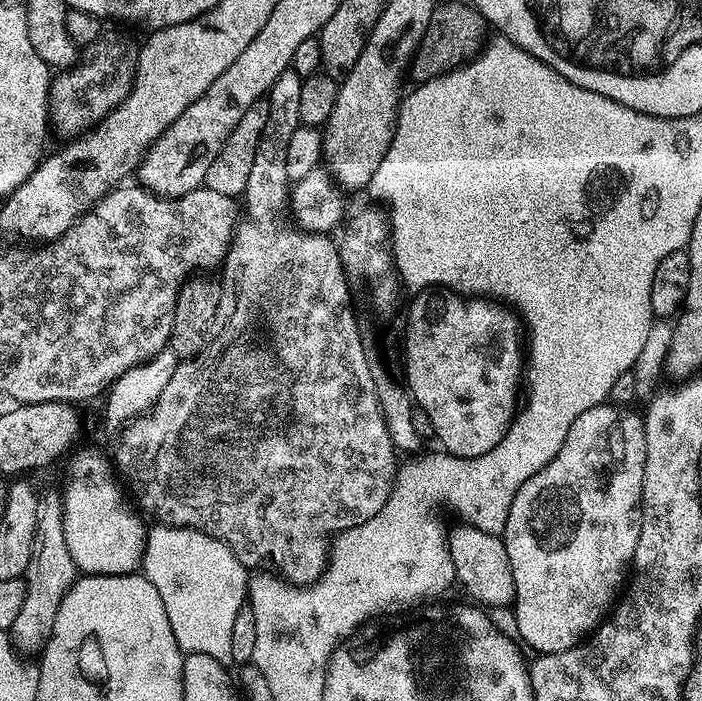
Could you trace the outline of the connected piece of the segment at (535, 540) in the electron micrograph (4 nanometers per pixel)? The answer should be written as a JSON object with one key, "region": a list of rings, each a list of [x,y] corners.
{"region":[[[605,402],[589,408],[585,413],[578,414],[566,434],[566,442],[562,442],[562,450],[538,474],[534,474],[514,494],[514,502],[510,502],[510,514],[506,518],[506,526],[502,539],[506,546],[506,554],[510,558],[510,570],[514,574],[514,609],[516,608],[516,628],[520,631],[519,639],[533,648],[533,653],[561,652],[570,650],[575,644],[581,643],[589,634],[600,627],[602,621],[611,613],[630,572],[634,558],[634,550],[638,546],[640,533],[640,499],[642,498],[642,478],[646,470],[646,438],[644,437],[644,421],[641,413]]]}

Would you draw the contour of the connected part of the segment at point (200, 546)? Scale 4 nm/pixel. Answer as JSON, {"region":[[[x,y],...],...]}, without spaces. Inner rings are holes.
{"region":[[[161,523],[155,527],[149,527],[146,532],[142,574],[154,582],[154,590],[162,597],[180,651],[206,654],[225,666],[231,665],[230,633],[234,618],[246,606],[240,599],[248,592],[249,569],[236,560],[227,544],[205,532]]]}

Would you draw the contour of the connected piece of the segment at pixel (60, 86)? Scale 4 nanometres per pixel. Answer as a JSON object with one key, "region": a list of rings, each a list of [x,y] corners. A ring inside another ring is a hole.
{"region":[[[101,35],[100,39],[87,45],[79,57],[78,63],[73,68],[61,71],[60,76],[50,84],[50,116],[65,128],[68,134],[83,134],[96,127],[101,120],[105,120],[108,114],[116,109],[132,92],[132,83],[136,77],[136,53],[137,45],[131,44],[124,36]]]}

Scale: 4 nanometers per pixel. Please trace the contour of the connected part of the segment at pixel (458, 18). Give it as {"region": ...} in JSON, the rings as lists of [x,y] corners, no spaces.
{"region":[[[437,3],[434,14],[430,14],[430,26],[426,26],[426,34],[422,34],[422,42],[416,47],[412,62],[406,68],[407,75],[412,75],[416,84],[424,84],[427,80],[435,80],[446,72],[459,69],[461,64],[480,50],[486,38],[484,28],[486,29],[484,17],[471,3]]]}

